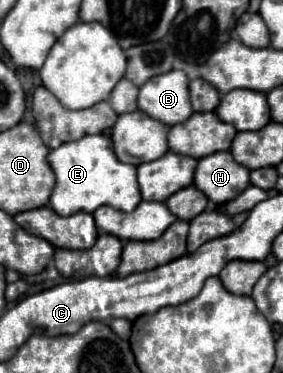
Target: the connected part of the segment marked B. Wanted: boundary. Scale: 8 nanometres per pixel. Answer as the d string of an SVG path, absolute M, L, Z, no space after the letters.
M171 70L155 76L139 88L137 106L141 112L167 126L181 124L181 120L187 120L193 114L187 86L189 78L183 70Z

